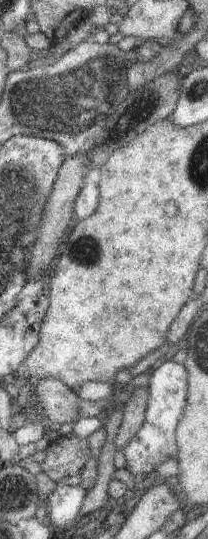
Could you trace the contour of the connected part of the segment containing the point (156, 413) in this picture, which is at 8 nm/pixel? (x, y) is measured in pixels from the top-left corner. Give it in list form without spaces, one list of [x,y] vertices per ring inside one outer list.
[[[169,360],[153,371],[149,381],[147,417],[140,425],[137,433],[134,433],[133,437],[122,449],[126,459],[125,468],[133,479],[134,477],[144,479],[149,473],[156,471],[155,469],[163,461],[171,458],[178,459],[175,430],[179,420],[182,418],[188,396],[188,373],[186,367]]]

